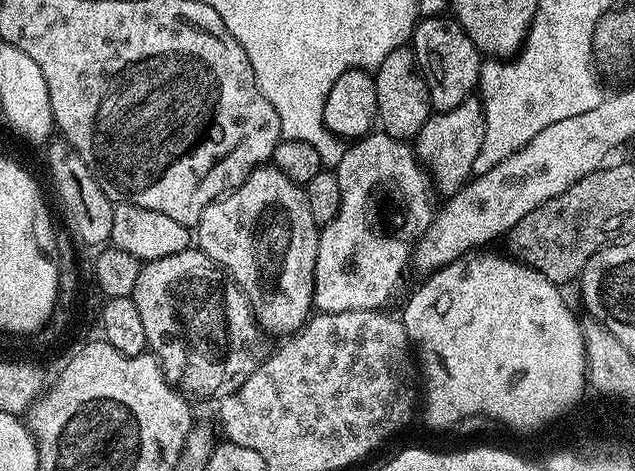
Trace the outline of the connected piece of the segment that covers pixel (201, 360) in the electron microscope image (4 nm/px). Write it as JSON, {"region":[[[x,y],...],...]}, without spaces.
{"region":[[[189,247],[174,255],[141,264],[131,299],[138,307],[152,356],[160,361],[168,382],[189,398],[219,399],[230,395],[242,387],[250,375],[254,375],[270,352],[269,338],[256,321],[247,295],[198,247]]]}

